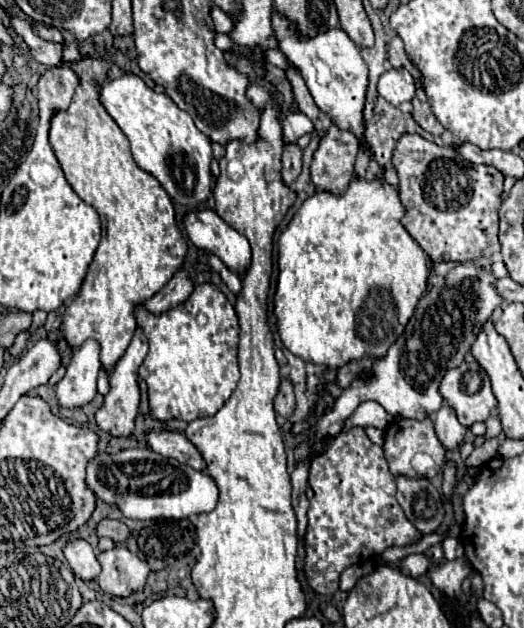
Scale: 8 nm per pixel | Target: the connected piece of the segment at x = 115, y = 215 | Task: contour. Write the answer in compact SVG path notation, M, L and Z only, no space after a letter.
M86 57L76 63L60 63L80 79L74 99L66 111L56 111L50 119L50 145L64 169L70 187L102 213L102 239L88 267L78 295L66 305L64 335L76 349L88 337L98 339L104 369L112 369L128 349L134 333L134 305L158 293L178 271L186 255L186 239L176 225L174 205L162 185L140 169L130 153L126 135L110 119L100 103L102 77L108 77L112 61L106 57Z

